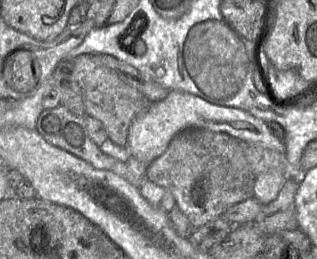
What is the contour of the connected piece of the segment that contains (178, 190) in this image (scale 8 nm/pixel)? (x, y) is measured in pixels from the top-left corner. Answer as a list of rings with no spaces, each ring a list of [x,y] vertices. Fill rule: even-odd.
[[[190,128],[179,132],[162,155],[147,166],[146,178],[173,195],[176,207],[188,218],[194,230],[220,217],[229,207],[254,196],[253,173],[239,139],[225,133]]]

